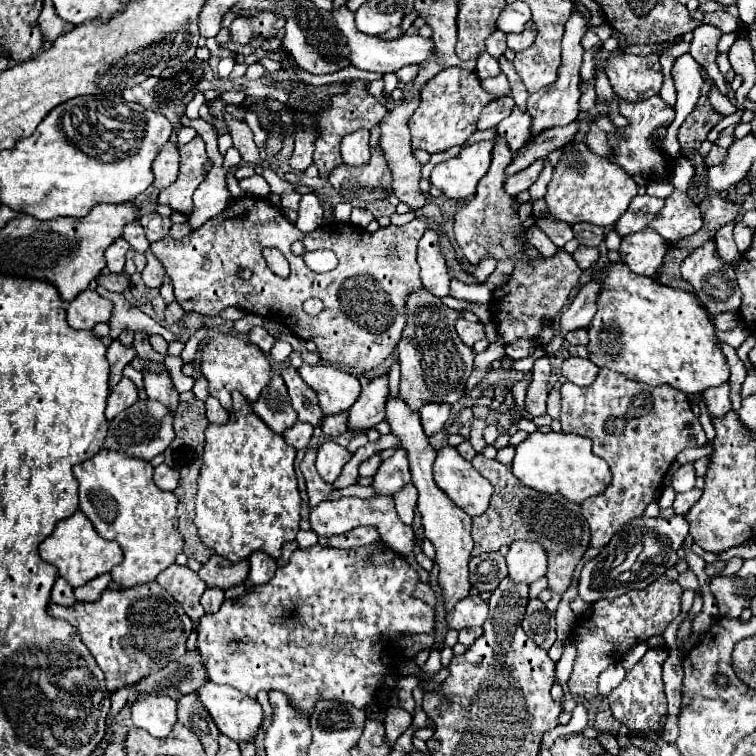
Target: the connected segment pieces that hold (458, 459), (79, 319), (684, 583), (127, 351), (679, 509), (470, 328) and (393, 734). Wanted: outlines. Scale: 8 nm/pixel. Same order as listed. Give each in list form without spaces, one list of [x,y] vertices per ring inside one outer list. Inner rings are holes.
[[[443,446],[437,452],[433,476],[437,486],[469,516],[479,516],[491,500],[491,482],[483,478],[457,448]]]
[[[83,290],[71,304],[67,304],[67,320],[75,330],[91,330],[99,322],[109,322],[111,302],[93,290]]]
[[[689,568],[689,570],[685,570],[685,572],[681,572],[679,574],[679,578],[677,578],[677,582],[681,584],[681,588],[683,590],[687,590],[687,588],[691,588],[691,590],[699,590],[699,584],[697,584],[697,576],[695,576],[695,572]]]
[[[117,340],[111,342],[111,346],[107,348],[107,360],[111,366],[109,372],[109,390],[113,390],[117,386],[117,382],[123,378],[123,368],[125,364],[131,362],[131,358],[135,356],[135,350],[129,346],[121,346]]]
[[[693,488],[691,492],[683,492],[683,494],[677,494],[675,502],[673,502],[673,508],[675,508],[675,514],[685,514],[697,500],[701,498],[701,490]]]
[[[459,318],[459,322],[455,326],[457,326],[459,338],[467,346],[473,346],[477,340],[483,340],[485,338],[485,324],[483,322],[469,322],[465,318]]]
[[[399,706],[387,710],[387,716],[383,722],[385,722],[385,738],[387,738],[389,746],[393,746],[397,742],[399,730],[407,730],[411,726],[411,720],[413,720],[413,716]]]

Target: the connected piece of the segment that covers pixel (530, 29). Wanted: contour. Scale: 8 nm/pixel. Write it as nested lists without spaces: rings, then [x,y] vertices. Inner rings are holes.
[[[531,24],[531,26],[527,26],[521,34],[507,34],[507,46],[509,46],[511,50],[515,50],[515,52],[521,52],[521,50],[529,48],[529,46],[535,42],[535,38],[537,38],[537,30],[535,30],[535,26]]]

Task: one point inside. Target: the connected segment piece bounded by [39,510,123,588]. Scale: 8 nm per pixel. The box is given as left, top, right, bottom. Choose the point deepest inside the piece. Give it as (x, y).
(80, 555)

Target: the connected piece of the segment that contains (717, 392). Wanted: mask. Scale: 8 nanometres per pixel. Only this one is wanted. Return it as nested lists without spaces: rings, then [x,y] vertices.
[[[725,382],[723,386],[717,386],[717,388],[707,388],[703,394],[705,394],[707,408],[709,408],[711,416],[723,416],[731,410],[731,400],[729,400],[731,386],[729,386],[729,382]]]

